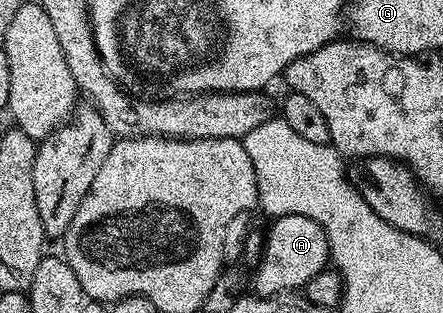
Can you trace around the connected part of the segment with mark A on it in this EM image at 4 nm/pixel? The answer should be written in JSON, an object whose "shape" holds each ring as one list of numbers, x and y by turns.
{"shape":[[295,214,274,218,271,223,270,231,265,231,262,257,256,267,258,275,254,278,254,286,258,290,255,291,262,296,301,291,306,282,327,269,330,262,324,228,320,228,320,224,308,216]]}

